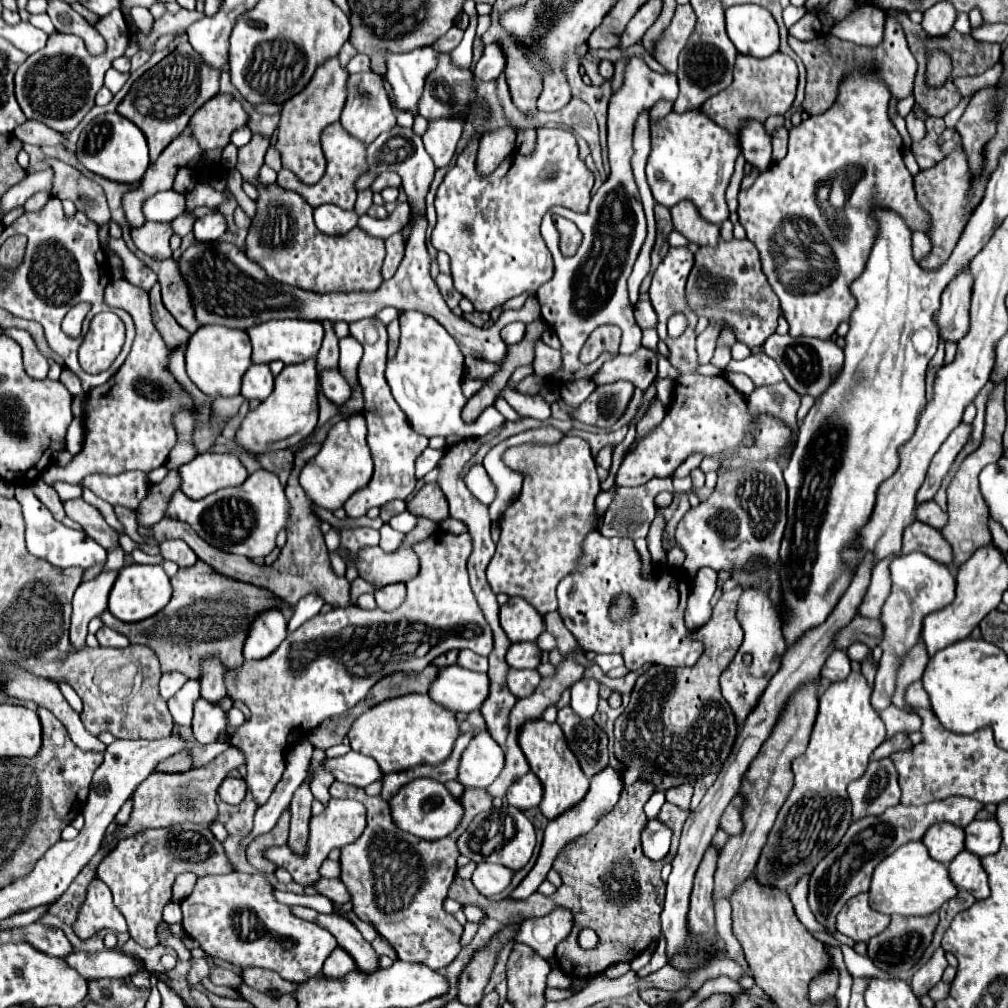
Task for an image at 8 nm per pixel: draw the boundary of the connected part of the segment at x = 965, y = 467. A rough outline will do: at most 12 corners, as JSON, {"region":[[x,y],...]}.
{"region":[[1005,379],[995,383],[981,445],[947,487],[953,569],[991,543],[979,473],[1003,455]]}

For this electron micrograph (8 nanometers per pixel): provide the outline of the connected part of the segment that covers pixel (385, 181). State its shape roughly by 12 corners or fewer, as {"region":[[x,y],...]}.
{"region":[[383,173],[373,181],[373,193],[383,187],[399,187],[401,179],[395,173]]}

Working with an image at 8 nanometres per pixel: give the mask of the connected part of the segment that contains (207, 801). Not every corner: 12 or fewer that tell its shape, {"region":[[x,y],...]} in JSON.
{"region":[[243,753],[151,773],[107,849],[145,829],[217,821],[217,789]]}

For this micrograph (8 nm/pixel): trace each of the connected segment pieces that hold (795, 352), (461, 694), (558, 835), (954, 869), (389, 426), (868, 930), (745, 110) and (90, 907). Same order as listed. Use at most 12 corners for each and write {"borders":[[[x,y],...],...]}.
{"borders":[[[773,333],[763,353],[801,397],[817,399],[843,367],[833,341]],[[459,665],[441,669],[429,695],[455,713],[479,709],[487,673]],[[607,767],[579,807],[549,821],[535,867],[509,895],[527,899],[563,847],[615,807],[623,779]],[[961,851],[947,867],[957,889],[989,897],[981,859]],[[349,325],[365,353],[359,383],[375,473],[347,517],[407,499],[429,445],[411,429],[383,375],[387,327]],[[853,897],[837,915],[837,931],[867,943],[889,925],[889,915]],[[737,55],[731,87],[701,109],[737,137],[743,121],[785,115],[797,65]],[[101,880],[91,881],[73,931],[89,939],[127,923]]]}

